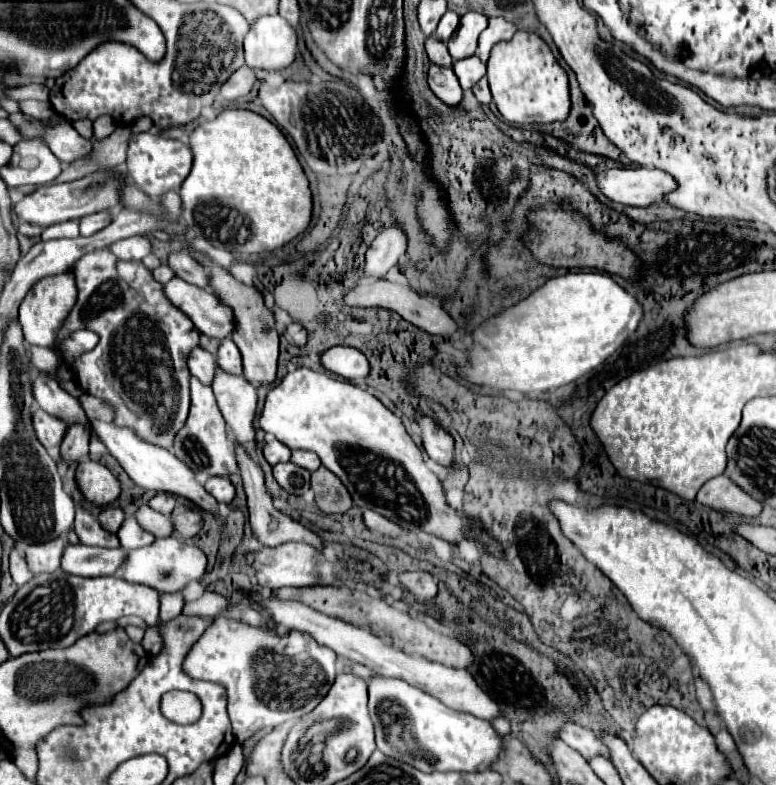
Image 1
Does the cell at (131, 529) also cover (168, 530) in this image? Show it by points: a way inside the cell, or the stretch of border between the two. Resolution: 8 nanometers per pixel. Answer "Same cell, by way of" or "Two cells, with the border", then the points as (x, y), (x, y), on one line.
Two cells, with the border (135, 515), (139, 524), (142, 524), (142, 527), (146, 528), (151, 534), (154, 534), (156, 538)

